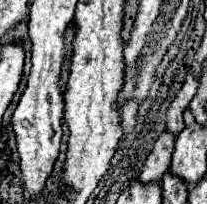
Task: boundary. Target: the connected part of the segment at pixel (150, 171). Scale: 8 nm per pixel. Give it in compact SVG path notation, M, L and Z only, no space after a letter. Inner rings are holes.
M163 131L159 135L159 139L155 141L151 153L145 159L145 165L139 173L139 179L143 183L151 183L151 181L159 181L163 177L165 171L169 171L169 163L171 163L171 153L173 153L173 145L175 145L175 135L169 131Z

